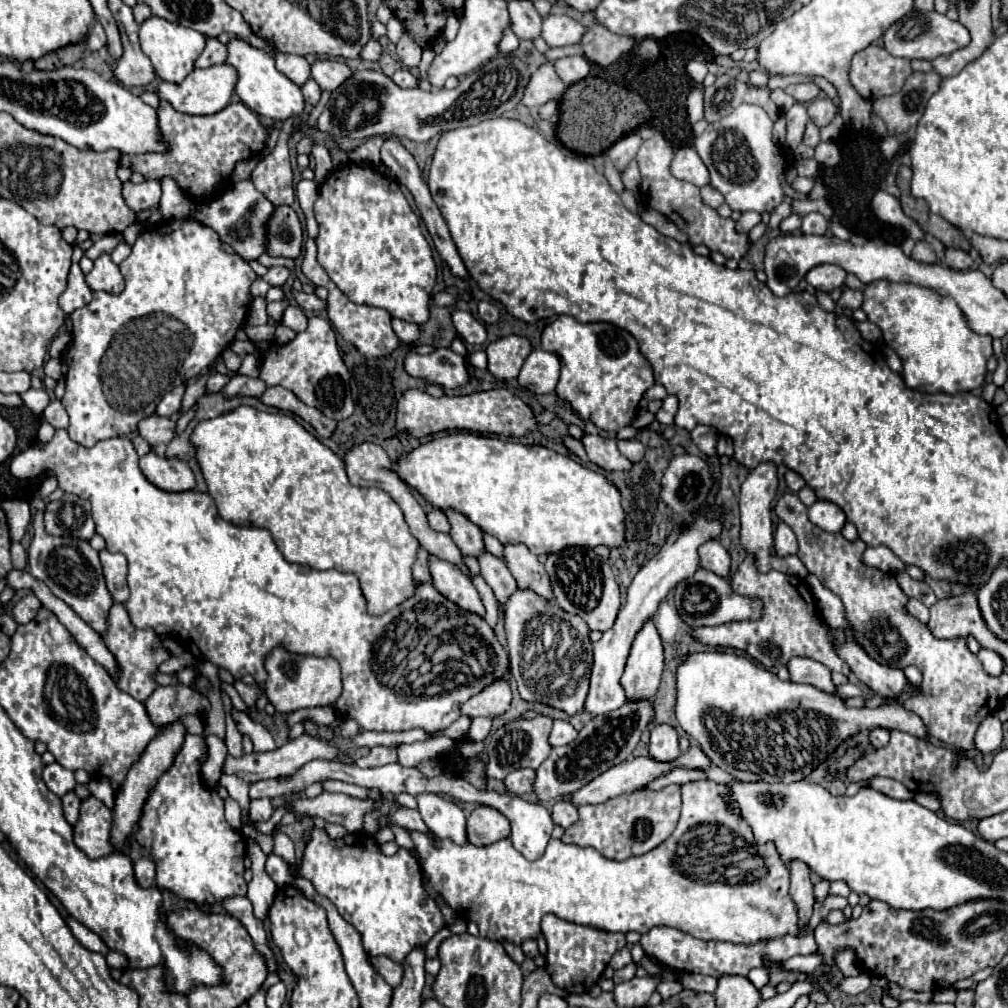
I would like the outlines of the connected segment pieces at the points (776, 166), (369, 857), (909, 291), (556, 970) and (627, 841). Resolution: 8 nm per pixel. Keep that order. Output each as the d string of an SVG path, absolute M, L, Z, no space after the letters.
M752 104L738 106L732 114L708 126L706 132L694 140L694 148L710 172L710 186L714 186L724 196L724 202L732 210L738 210L738 212L754 210L758 214L764 214L764 212L772 212L782 202L784 192L780 188L778 174L786 170L788 158L784 156L782 148L772 142L772 120L760 106L752 106Z
M314 828L304 850L300 874L362 934L364 950L370 956L386 956L402 964L410 950L426 946L446 926L440 908L426 900L418 862L404 848L390 858L380 852L370 836L356 836L352 842L348 838L330 840L324 830Z
M870 282L864 290L862 310L874 322L902 360L902 378L912 390L928 394L972 392L986 382L986 362L992 356L992 338L968 328L966 316L952 298L906 282Z
M546 914L542 918L542 934L548 944L546 952L546 972L554 980L556 986L566 990L568 994L586 994L598 982L600 974L608 966L614 952L626 946L624 934L612 934L604 930L596 930L590 926L578 926L566 920L560 920L554 914Z
M668 786L660 792L638 790L630 794L622 794L618 798L610 798L602 804L586 804L580 806L580 818L572 824L562 842L592 846L602 856L612 860L626 860L632 856L640 856L662 844L676 828L682 805L680 786Z

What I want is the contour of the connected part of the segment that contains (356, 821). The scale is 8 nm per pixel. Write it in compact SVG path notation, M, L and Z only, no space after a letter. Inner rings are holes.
M324 792L320 796L316 796L314 800L312 798L294 800L292 808L300 816L320 816L326 822L342 824L348 832L360 832L362 830L362 816L366 812L380 808L380 802L358 800L358 798L350 798L346 794Z

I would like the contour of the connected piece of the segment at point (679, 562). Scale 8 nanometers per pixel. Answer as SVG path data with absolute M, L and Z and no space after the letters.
M716 508L702 510L694 518L700 518L700 520L694 524L682 526L682 528L674 528L670 538L662 546L662 550L644 568L640 568L640 572L636 574L634 582L628 588L626 606L618 612L614 626L606 630L598 642L594 642L594 664L592 664L592 676L590 676L590 690L588 690L588 698L584 704L586 712L598 716L598 714L608 714L624 706L626 694L622 690L620 678L622 678L634 636L638 634L642 624L648 620L648 616L652 616L658 610L658 604L662 602L662 598L666 598L666 594L678 582L690 578L690 574L698 570L698 546L710 538L716 538L722 532L722 524L716 518Z

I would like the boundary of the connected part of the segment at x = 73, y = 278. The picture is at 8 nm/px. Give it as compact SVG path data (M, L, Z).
M72 264L70 276L68 276L68 288L60 294L58 304L66 314L72 314L76 308L86 306L92 300L92 290L88 288L84 274L78 264Z

